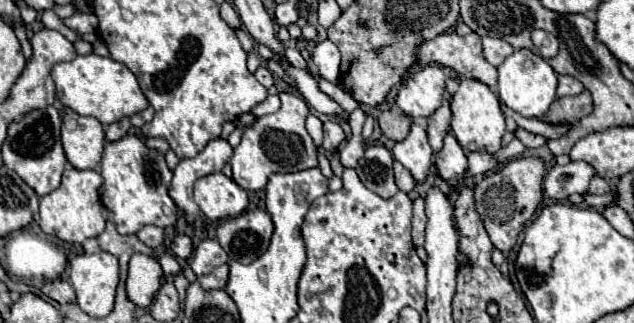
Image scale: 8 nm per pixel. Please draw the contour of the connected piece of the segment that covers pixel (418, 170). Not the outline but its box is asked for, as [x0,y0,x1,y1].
[393,121,433,183]

